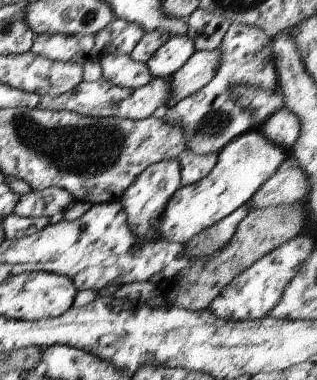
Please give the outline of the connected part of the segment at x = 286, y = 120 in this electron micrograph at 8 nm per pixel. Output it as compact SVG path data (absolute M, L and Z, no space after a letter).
M284 106L276 113L273 113L267 120L264 120L259 130L271 142L279 145L289 153L298 139L301 123L298 117Z

